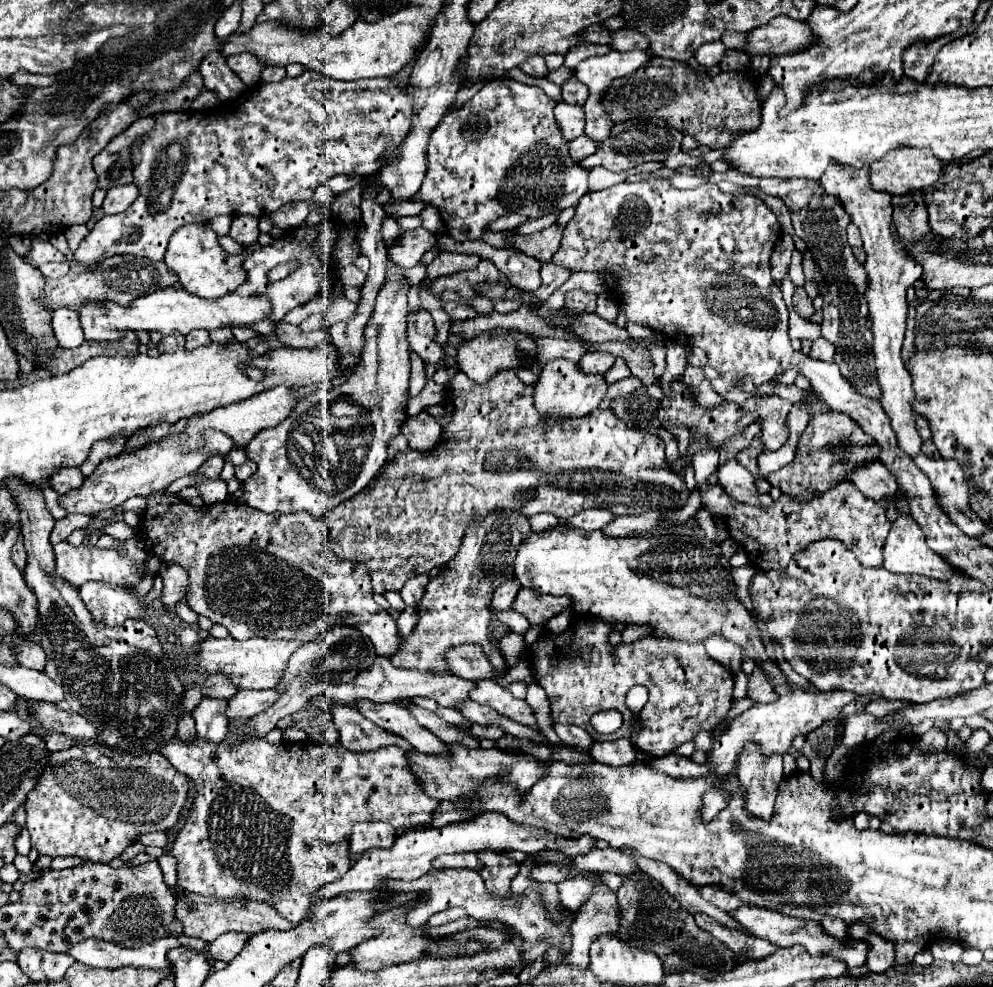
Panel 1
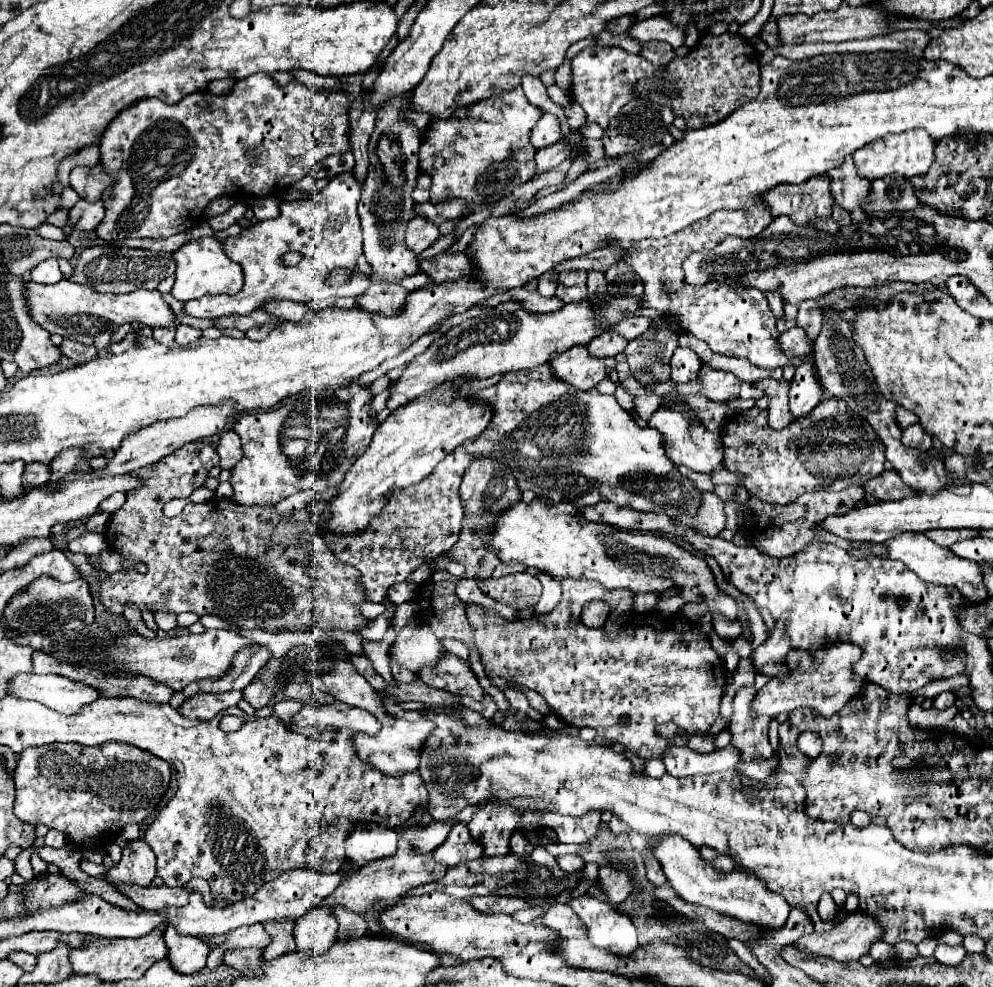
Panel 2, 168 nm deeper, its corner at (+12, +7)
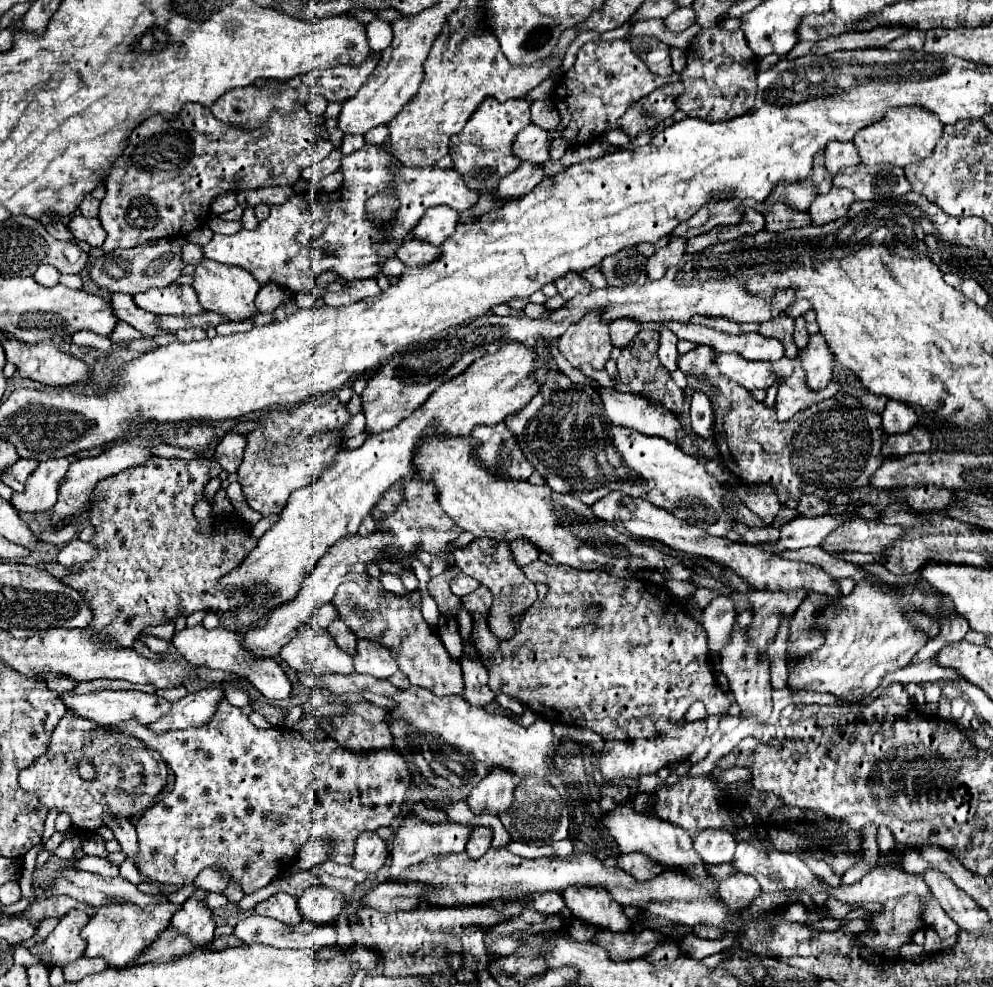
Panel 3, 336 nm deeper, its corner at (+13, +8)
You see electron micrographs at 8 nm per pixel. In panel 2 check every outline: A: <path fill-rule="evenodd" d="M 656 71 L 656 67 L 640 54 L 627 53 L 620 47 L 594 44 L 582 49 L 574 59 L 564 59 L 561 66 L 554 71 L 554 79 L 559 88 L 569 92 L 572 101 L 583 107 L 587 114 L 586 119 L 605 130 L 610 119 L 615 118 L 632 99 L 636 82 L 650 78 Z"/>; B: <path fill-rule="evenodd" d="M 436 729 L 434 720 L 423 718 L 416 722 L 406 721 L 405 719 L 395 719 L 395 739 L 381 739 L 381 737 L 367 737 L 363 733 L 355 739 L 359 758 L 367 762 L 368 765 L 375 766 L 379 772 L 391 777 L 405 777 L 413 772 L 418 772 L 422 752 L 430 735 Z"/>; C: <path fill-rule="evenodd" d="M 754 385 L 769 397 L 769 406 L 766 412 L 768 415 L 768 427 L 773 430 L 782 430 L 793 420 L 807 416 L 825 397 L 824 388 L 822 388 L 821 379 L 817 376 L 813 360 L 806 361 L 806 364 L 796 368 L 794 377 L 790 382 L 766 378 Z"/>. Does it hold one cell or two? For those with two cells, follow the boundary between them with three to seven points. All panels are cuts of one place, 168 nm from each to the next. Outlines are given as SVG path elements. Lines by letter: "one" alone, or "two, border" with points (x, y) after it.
A: two, border (570, 60), (571, 84), (569, 91)
B: one
C: two, border (790, 382), (787, 389), (787, 407), (793, 419)

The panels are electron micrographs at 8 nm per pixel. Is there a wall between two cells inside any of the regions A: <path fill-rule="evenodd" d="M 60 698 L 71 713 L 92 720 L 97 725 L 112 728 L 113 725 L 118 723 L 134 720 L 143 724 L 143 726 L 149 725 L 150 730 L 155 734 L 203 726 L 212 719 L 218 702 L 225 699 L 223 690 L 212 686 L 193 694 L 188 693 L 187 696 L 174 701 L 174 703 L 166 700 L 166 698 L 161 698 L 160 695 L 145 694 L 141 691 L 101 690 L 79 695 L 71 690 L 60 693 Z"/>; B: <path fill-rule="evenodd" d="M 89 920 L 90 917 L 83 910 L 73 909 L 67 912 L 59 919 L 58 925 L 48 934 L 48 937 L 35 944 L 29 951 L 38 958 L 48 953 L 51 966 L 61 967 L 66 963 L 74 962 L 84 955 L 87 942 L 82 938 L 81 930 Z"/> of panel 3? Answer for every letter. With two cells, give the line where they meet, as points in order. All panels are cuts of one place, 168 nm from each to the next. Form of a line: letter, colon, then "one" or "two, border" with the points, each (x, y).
A: two, border (173, 703), (168, 713), (149, 725)
B: one

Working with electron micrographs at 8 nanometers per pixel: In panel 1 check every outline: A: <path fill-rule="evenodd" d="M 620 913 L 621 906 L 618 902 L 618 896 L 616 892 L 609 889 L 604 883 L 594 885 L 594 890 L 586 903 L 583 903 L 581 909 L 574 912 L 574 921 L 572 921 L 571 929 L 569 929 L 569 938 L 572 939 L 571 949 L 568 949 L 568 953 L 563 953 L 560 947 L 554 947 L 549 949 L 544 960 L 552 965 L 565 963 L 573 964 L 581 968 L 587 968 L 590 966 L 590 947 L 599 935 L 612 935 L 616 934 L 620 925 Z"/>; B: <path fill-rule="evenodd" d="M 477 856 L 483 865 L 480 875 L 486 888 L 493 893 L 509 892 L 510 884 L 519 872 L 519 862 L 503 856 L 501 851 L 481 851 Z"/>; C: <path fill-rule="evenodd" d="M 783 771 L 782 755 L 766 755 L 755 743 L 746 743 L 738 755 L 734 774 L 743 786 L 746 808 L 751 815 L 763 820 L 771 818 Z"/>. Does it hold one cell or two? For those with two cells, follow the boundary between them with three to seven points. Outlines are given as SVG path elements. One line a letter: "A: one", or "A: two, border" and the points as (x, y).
A: one
B: one
C: one

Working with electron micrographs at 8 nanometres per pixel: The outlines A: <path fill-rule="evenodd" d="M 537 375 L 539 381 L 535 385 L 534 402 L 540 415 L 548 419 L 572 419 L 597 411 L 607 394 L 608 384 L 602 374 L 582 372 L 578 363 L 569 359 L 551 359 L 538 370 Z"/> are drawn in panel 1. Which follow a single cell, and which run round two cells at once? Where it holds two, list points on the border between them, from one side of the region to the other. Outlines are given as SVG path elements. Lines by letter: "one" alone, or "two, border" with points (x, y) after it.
A: one

